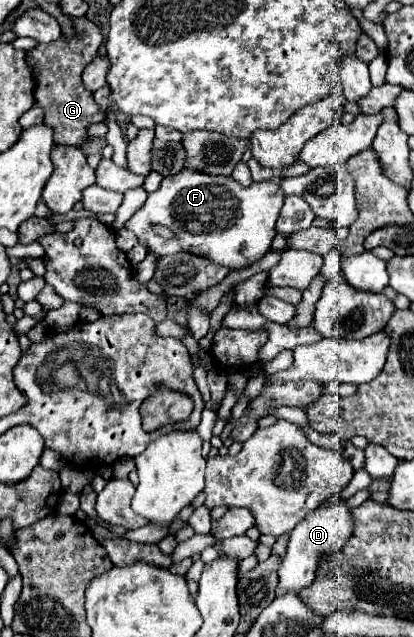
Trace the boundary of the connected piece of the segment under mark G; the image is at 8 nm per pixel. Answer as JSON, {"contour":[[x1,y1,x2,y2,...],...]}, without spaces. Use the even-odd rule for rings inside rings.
{"contour":[[72,18,72,22,76,28,76,36,72,40,60,36,60,40,56,42,38,44,36,50,28,52,28,64,34,66,34,76,36,76,36,106,44,108,46,114,44,124,54,128,54,142,78,148,90,140,88,126,104,120,104,112,100,112,100,106,94,102,92,92,88,92,82,82,84,68,98,54,102,34,100,28,88,18],[58,70,64,70,64,78,56,76]]}

